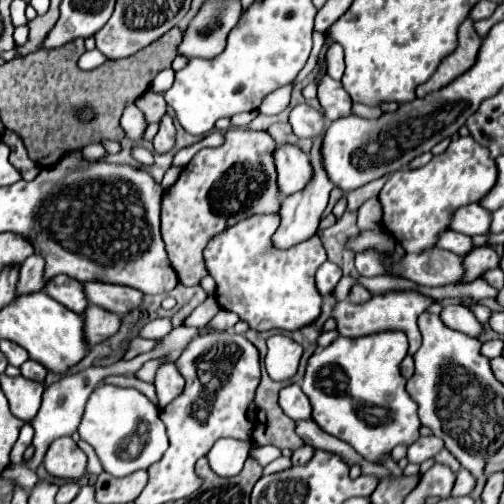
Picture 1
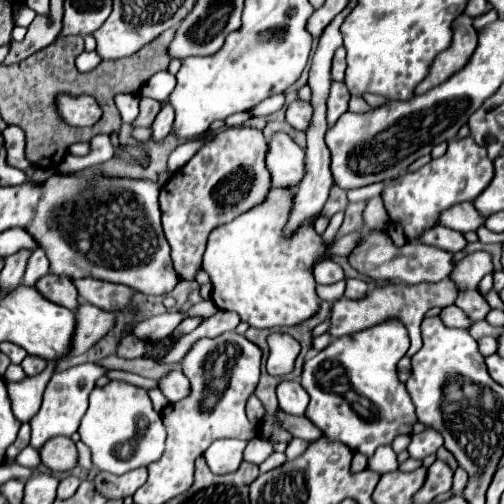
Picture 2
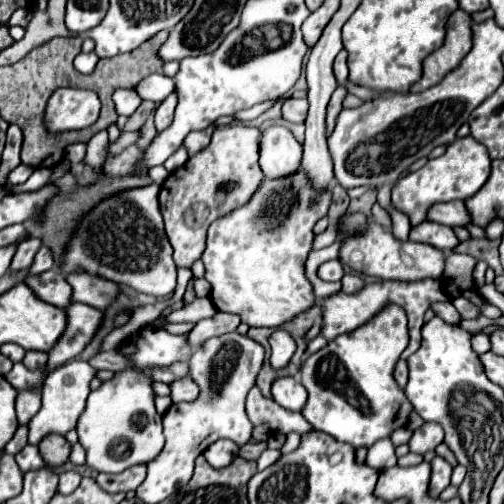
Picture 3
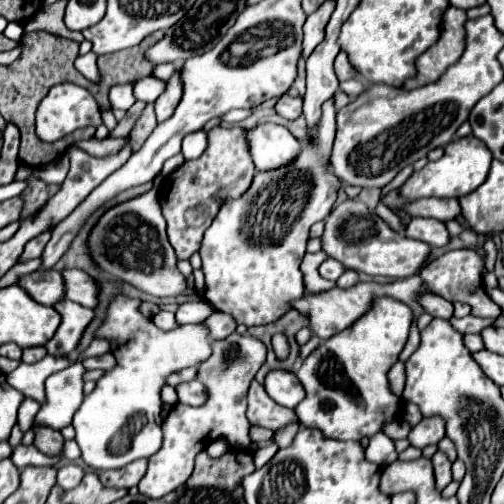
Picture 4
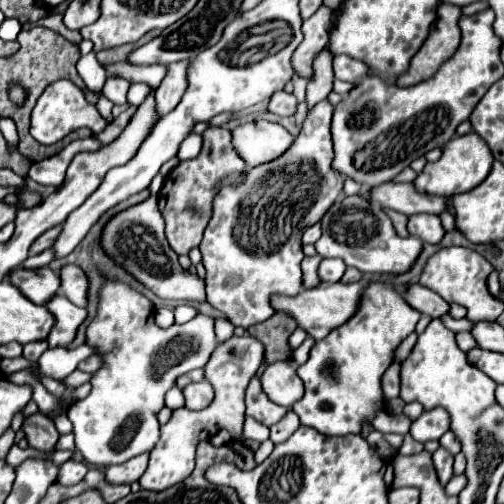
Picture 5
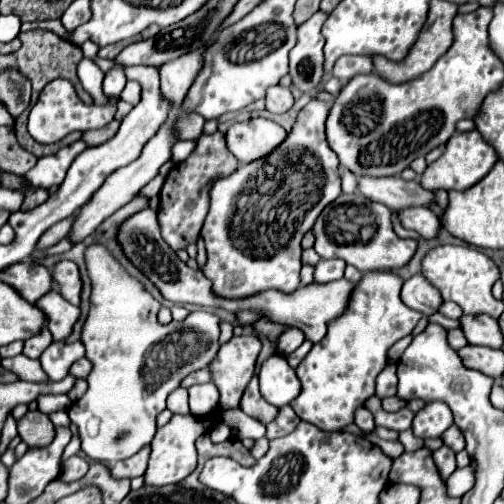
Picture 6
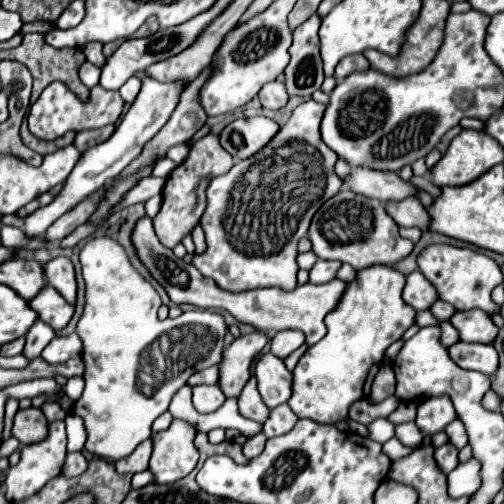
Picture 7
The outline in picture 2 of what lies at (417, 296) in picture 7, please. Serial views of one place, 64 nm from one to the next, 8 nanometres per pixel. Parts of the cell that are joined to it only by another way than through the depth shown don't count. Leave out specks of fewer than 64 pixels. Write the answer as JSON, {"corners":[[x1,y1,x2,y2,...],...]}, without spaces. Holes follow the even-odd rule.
{"corners":[[446,306,440,312,440,320,448,326,448,328,464,328,470,330,472,328,472,320,466,316,464,310,460,310,458,306]]}

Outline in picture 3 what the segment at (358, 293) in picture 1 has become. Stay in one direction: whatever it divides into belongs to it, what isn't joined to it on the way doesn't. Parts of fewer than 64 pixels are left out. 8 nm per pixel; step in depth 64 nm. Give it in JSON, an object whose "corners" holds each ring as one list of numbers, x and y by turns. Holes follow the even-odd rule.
{"corners":[[346,274,342,278,342,292,346,294,354,294,354,292,360,292,364,288,364,280,358,276,358,274]]}

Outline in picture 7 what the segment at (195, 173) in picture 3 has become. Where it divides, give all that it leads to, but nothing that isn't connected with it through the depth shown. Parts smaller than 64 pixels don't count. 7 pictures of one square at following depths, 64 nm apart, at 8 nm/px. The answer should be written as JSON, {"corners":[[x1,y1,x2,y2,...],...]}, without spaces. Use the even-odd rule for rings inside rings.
{"corners":[[208,134,192,144,188,158,172,170,164,186,164,202,154,218,154,230,166,248,174,248,188,236,198,224,206,210,206,188,212,178,226,174,234,166,234,158,222,148,220,136]]}

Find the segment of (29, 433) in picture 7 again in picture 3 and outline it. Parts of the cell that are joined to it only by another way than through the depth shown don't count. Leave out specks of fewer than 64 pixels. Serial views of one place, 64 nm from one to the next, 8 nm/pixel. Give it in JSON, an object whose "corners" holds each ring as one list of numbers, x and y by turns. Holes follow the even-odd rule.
{"corners":[[52,434,52,436,46,436,46,438,38,444,38,448,40,448,40,454,42,454,44,462,46,462,48,466,56,468,56,466,62,466,62,464,68,462,72,444,70,444,64,436]]}

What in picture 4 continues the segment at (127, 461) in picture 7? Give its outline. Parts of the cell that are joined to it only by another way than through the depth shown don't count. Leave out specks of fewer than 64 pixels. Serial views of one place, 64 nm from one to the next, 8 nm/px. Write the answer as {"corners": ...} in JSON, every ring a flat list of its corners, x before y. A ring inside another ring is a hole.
{"corners":[[136,460,124,468,118,468,118,470,112,470,112,472,100,472,100,482,106,486,106,488,134,488,138,486,138,482,142,480,142,476,146,474,146,462,148,460]]}

